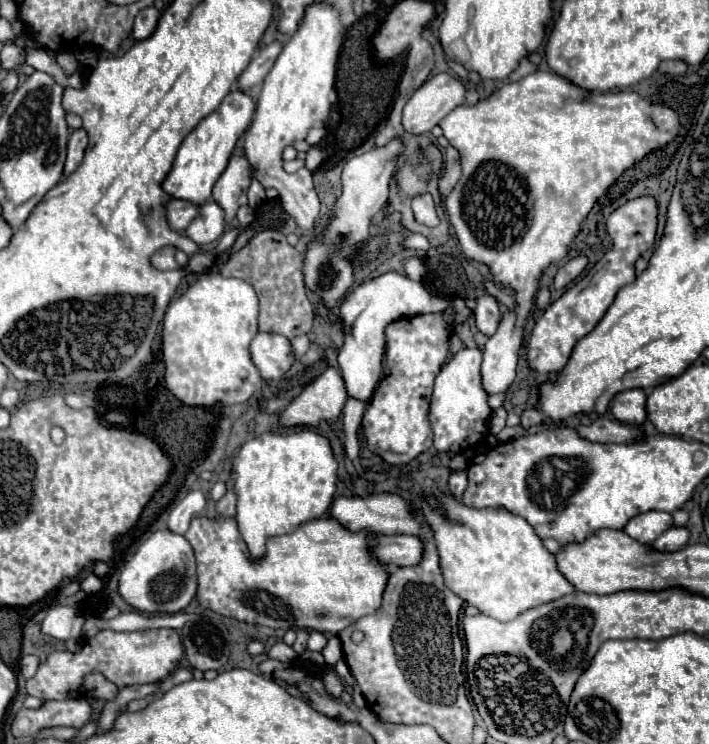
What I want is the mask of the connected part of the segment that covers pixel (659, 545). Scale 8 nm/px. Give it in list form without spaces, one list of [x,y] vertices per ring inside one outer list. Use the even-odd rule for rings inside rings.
[[[671,527],[667,529],[657,541],[653,541],[649,547],[655,549],[655,551],[679,551],[687,545],[687,539],[689,539],[689,531],[683,529],[683,527]]]

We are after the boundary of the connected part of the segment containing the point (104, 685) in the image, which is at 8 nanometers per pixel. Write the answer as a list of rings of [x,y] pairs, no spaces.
[[[99,671],[89,673],[85,677],[83,691],[85,691],[85,695],[89,695],[93,699],[103,699],[103,701],[113,699],[117,695],[117,687],[109,679],[105,679],[105,675],[99,673]]]

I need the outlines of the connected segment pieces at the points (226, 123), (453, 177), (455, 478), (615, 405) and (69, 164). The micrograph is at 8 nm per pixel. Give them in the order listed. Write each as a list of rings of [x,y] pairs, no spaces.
[[[231,91],[223,99],[223,103],[209,117],[205,117],[181,143],[173,169],[161,183],[163,191],[171,199],[183,199],[193,205],[201,205],[209,201],[211,189],[221,177],[221,173],[225,171],[239,135],[243,135],[243,131],[249,127],[253,119],[253,111],[255,111],[255,103],[251,101],[249,95],[243,95],[243,91]]]
[[[447,147],[445,149],[445,169],[443,169],[443,175],[439,177],[439,195],[441,199],[445,199],[455,183],[459,181],[459,175],[461,175],[461,167],[459,167],[459,151],[455,151],[453,147]]]
[[[467,469],[451,473],[451,477],[449,477],[449,493],[455,499],[461,499],[461,495],[463,495],[465,489],[467,489]]]
[[[627,389],[613,397],[611,413],[621,423],[641,425],[647,417],[645,413],[645,391],[643,389]]]
[[[83,129],[73,131],[69,139],[69,147],[67,147],[67,161],[65,161],[65,171],[63,171],[65,177],[69,177],[81,165],[85,149],[87,149],[87,133]]]

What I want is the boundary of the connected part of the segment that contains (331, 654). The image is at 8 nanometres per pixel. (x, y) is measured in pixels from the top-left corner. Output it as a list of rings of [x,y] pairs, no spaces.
[[[331,637],[329,643],[327,643],[327,647],[325,647],[321,653],[323,653],[327,665],[335,665],[335,663],[343,657],[343,651],[341,651],[341,643],[339,643],[339,639],[337,639],[337,637]]]

